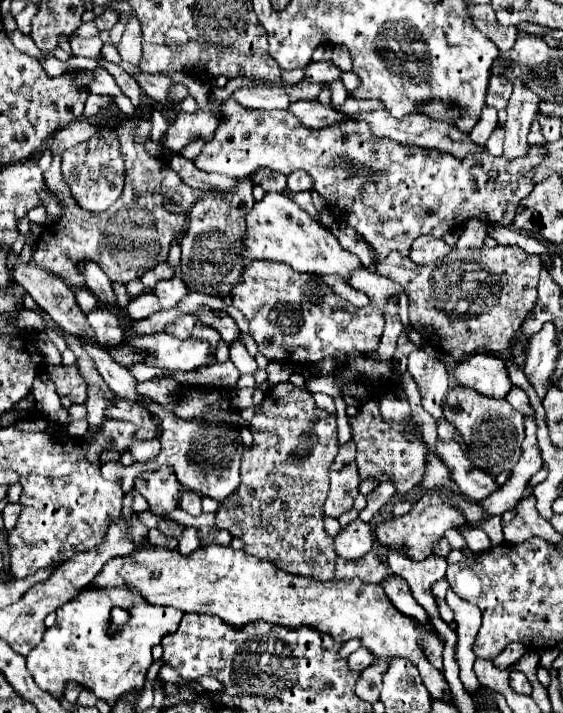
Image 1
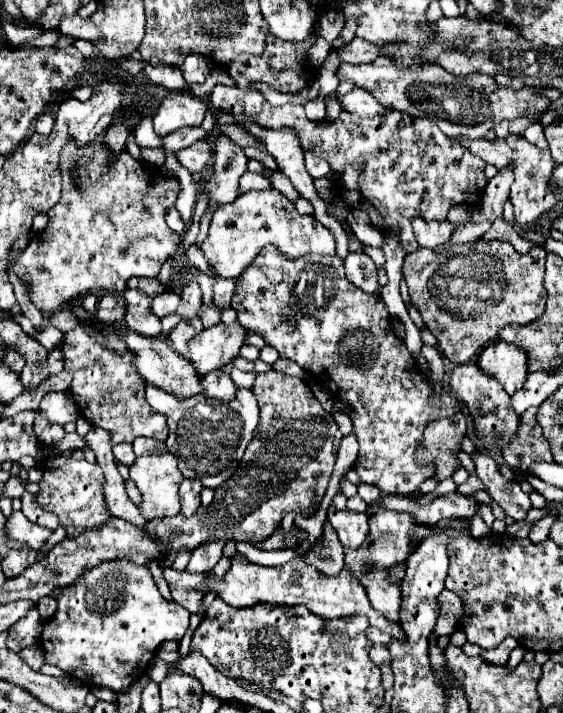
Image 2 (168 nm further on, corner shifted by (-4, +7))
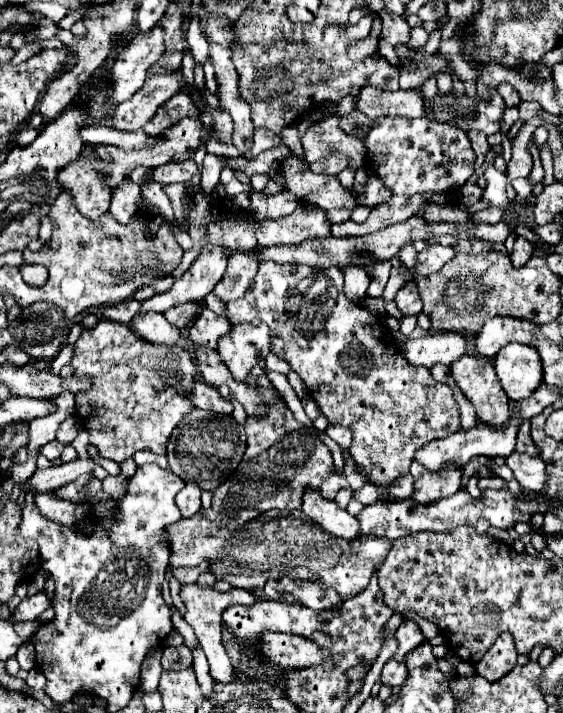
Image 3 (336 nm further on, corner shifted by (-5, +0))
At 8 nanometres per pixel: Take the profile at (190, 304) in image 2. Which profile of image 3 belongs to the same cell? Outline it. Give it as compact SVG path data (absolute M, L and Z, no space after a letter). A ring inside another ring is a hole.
M204 306L188 326L188 336L192 340L200 340L200 344L208 344L216 348L216 340L224 332L228 332L228 328L230 328L230 322L226 316L218 316L208 306Z

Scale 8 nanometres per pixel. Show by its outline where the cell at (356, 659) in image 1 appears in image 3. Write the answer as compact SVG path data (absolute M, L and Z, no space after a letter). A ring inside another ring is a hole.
M392 658L392 660L388 660L384 664L382 674L380 674L380 680L384 684L388 684L388 686L400 686L400 684L404 684L406 676L408 676L408 672L404 668L404 662L398 662L398 660Z

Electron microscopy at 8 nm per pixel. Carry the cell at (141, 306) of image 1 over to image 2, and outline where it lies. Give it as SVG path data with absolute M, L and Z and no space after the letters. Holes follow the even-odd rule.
M165 291L165 293L161 293L153 299L153 313L161 319L165 315L175 313L177 305L179 305L179 295L171 293L171 291Z

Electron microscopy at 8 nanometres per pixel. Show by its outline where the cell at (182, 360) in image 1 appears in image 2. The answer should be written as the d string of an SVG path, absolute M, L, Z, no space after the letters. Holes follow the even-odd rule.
M217 323L205 329L199 337L189 341L189 359L195 365L199 375L207 375L211 371L223 369L233 363L245 345L247 329L239 323L223 325Z

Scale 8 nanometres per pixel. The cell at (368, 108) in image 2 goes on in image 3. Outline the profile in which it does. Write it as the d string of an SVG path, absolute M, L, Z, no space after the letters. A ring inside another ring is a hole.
M364 86L356 98L356 110L366 114L368 118L378 116L406 116L420 118L424 116L422 98L416 90L380 90L376 86Z

